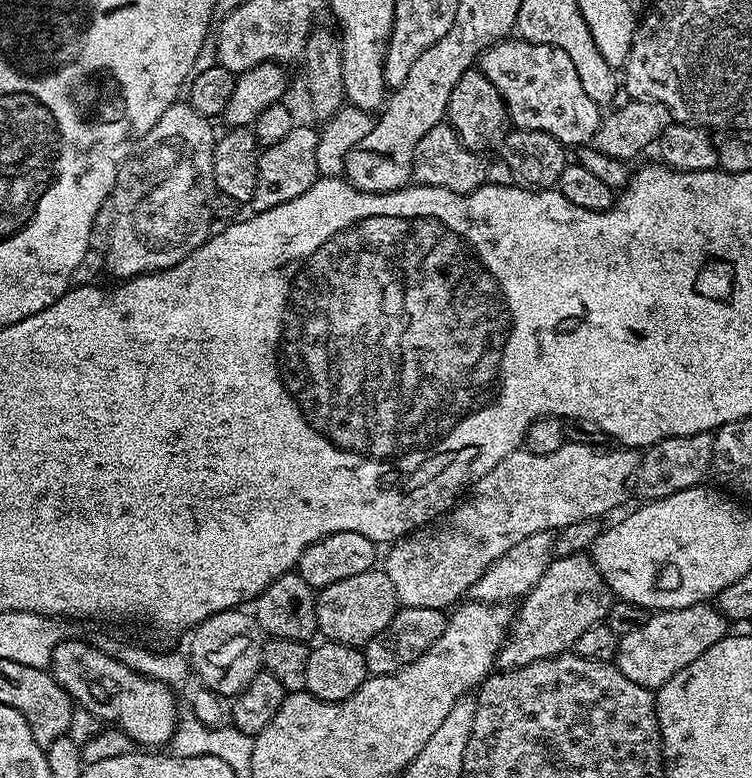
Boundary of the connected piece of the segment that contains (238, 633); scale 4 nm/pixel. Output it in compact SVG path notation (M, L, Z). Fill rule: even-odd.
M231 608L214 614L197 624L192 636L190 651L190 668L195 679L214 690L219 696L235 698L246 691L252 681L262 670L264 659L262 650L266 639L260 624L251 611Z

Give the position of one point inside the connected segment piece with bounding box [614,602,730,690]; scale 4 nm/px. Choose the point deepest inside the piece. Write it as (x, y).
(668, 642)

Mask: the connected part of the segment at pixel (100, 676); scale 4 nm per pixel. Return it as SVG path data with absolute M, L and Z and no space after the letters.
M75 638L63 640L57 646L50 671L79 707L90 710L105 725L121 728L136 743L133 745L160 750L171 742L178 719L177 693L161 680L138 674L106 655L103 647L95 648Z

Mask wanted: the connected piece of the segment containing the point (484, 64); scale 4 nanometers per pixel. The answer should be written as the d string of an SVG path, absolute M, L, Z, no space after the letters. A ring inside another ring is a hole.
M505 38L483 52L478 67L502 94L509 121L515 127L542 130L565 146L588 146L595 141L602 119L601 105L586 95L574 62L558 46Z

